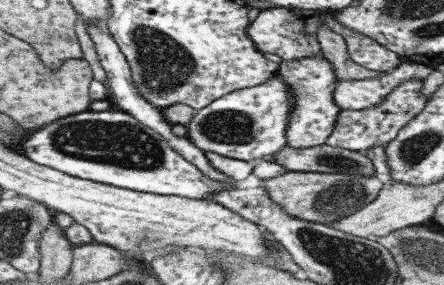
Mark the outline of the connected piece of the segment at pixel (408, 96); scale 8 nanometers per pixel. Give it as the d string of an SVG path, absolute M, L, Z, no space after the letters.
M407 79L396 86L377 106L355 111L340 109L333 133L327 138L326 143L329 146L360 153L371 147L385 147L387 143L393 142L403 127L425 108L427 100L421 90L423 80Z

